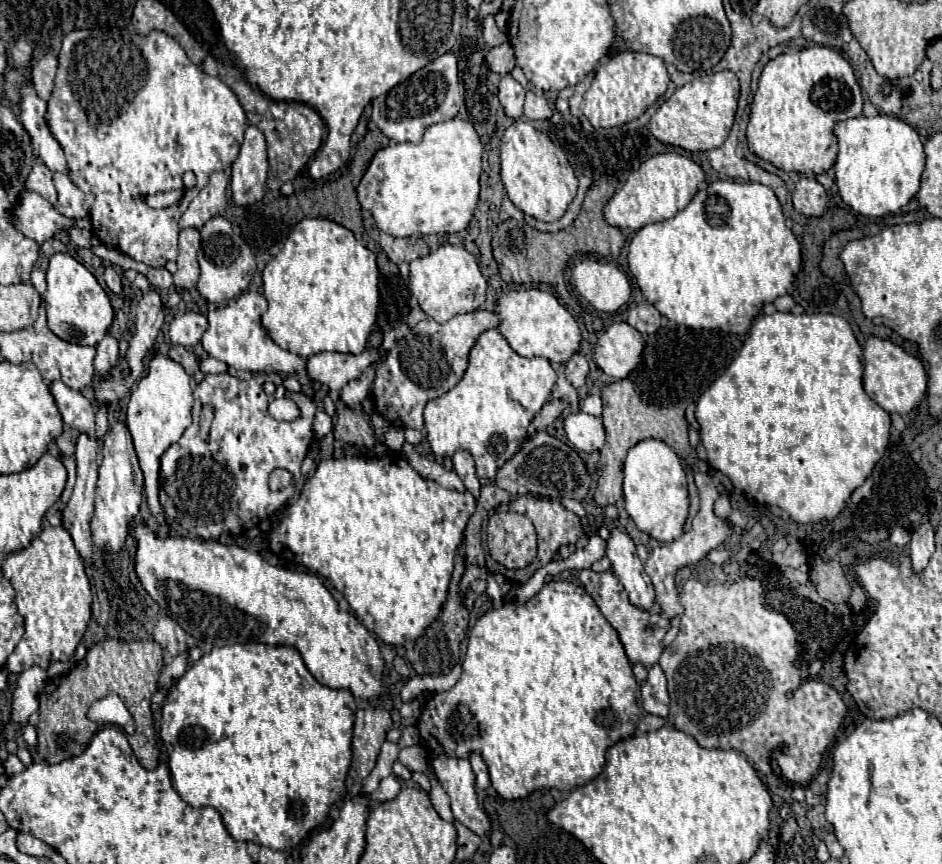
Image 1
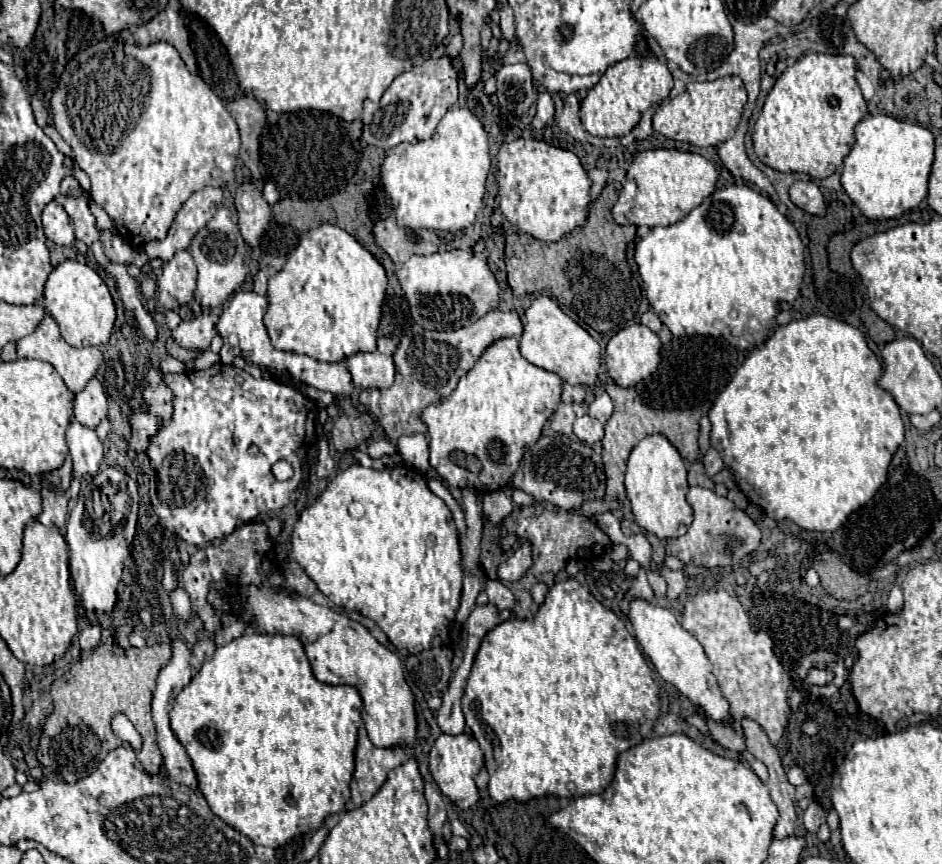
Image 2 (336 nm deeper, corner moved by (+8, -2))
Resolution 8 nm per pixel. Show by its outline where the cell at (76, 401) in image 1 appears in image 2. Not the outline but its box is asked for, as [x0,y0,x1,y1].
[67,421,103,477]

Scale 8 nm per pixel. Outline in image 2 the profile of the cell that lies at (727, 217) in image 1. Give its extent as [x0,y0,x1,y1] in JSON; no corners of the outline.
[635,185,805,351]

